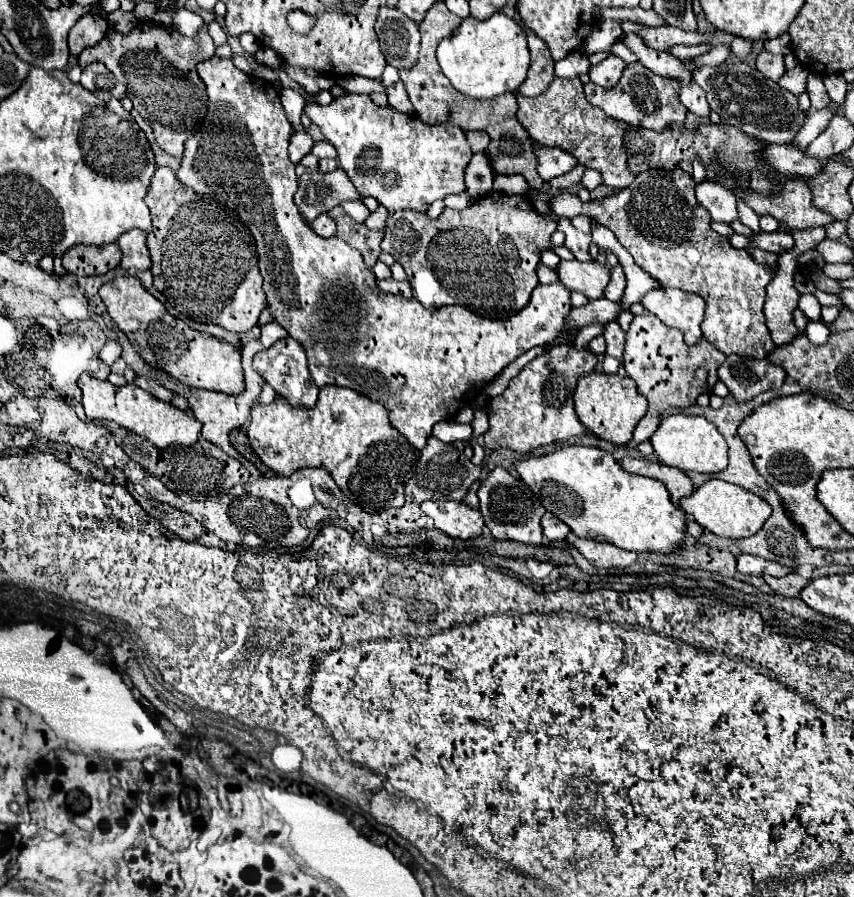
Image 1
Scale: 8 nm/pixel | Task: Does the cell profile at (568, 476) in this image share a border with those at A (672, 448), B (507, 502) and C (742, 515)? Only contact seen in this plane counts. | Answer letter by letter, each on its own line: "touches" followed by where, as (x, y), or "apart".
A: apart
B: touches (533, 492)
C: touches (682, 509)

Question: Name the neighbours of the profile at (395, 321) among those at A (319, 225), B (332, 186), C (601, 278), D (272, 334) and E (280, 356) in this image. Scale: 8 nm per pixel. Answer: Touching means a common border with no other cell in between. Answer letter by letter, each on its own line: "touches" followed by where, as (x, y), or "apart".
A: touches (318, 233)
B: touches (296, 204)
C: touches (564, 286)
D: touches (282, 327)
E: touches (306, 359)

